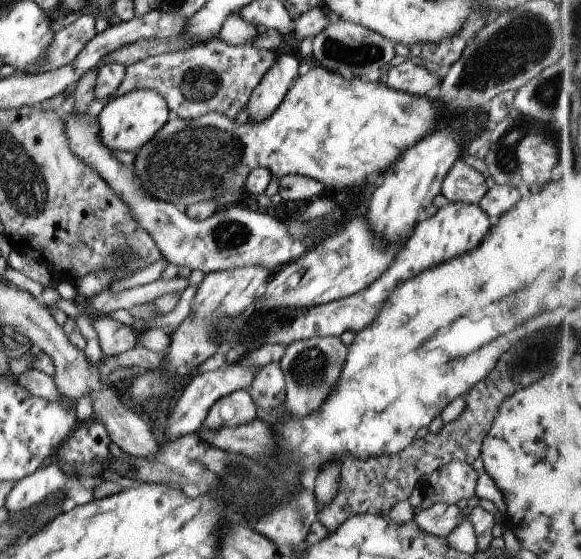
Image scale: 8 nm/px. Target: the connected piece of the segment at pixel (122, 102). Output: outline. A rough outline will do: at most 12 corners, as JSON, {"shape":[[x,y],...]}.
{"shape":[[154,89],[116,96],[97,117],[101,143],[138,152],[168,122]]}

